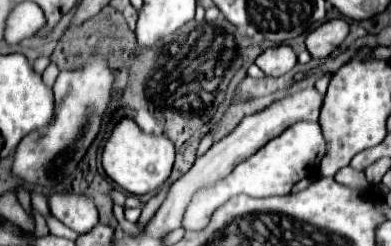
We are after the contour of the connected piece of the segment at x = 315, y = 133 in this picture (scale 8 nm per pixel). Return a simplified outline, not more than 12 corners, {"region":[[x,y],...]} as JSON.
{"region":[[297,122],[199,190],[183,228],[203,230],[231,196],[283,196],[315,178],[327,150]]}

